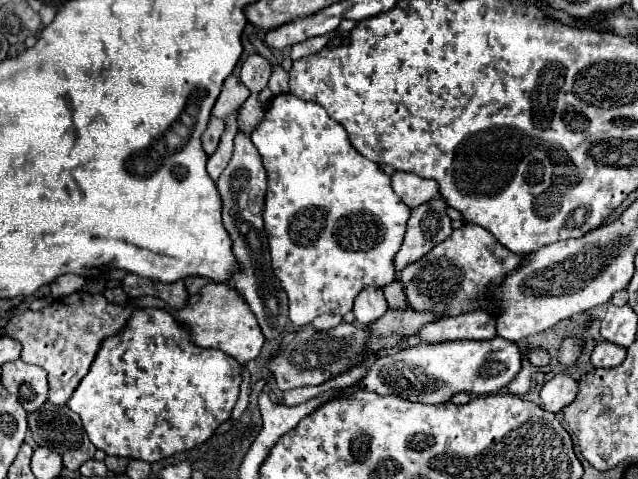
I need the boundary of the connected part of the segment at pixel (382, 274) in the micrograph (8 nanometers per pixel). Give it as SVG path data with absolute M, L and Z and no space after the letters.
M291 93L277 95L271 99L265 117L253 129L251 139L267 171L263 221L269 239L271 267L287 293L289 319L293 325L305 327L323 313L345 315L351 311L363 287L385 287L395 281L393 257L403 243L409 209L391 189L391 179L377 163L365 159L351 147L347 131L329 119L321 105L301 101Z

